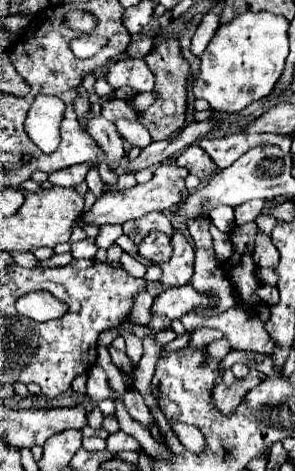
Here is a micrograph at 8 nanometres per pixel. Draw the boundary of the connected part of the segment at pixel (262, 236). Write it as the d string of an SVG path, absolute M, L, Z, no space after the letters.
M259 230L255 240L255 264L259 268L273 268L277 262L279 262L279 252L273 246L271 236Z

